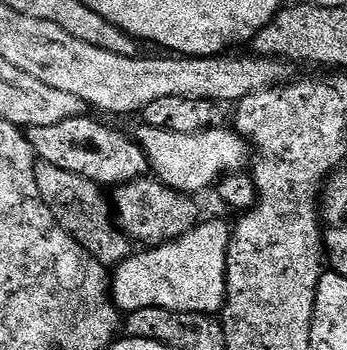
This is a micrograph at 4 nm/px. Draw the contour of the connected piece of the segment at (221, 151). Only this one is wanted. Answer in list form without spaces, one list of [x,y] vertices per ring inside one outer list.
[[[144,123],[138,126],[135,140],[147,155],[152,176],[176,193],[198,195],[208,185],[209,188],[216,186],[226,173],[244,170],[251,157],[251,149],[245,138],[229,127],[210,127],[198,133],[175,135],[175,131],[159,131]]]

